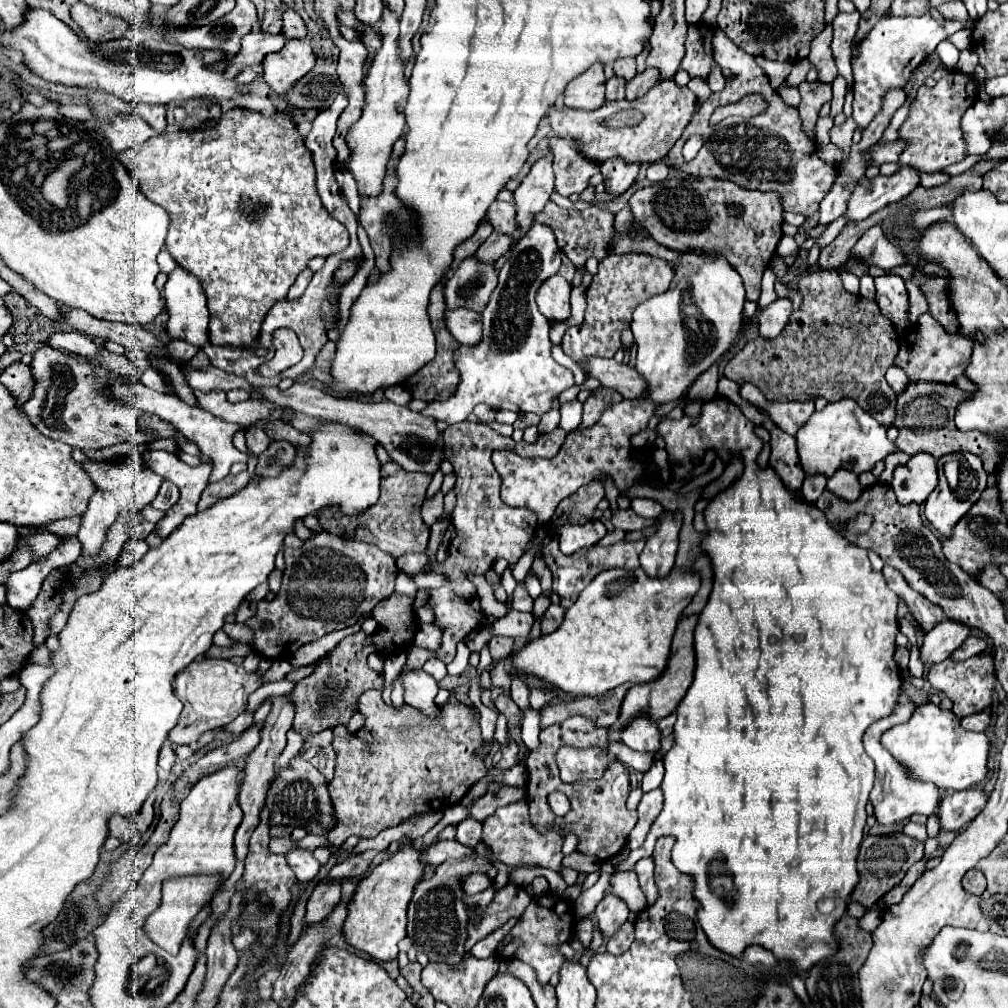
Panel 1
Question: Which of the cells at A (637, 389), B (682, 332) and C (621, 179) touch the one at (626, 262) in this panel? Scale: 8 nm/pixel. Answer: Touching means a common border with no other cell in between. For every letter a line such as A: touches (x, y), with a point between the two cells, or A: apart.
A: touches (595, 357)
B: touches (653, 295)
C: apart

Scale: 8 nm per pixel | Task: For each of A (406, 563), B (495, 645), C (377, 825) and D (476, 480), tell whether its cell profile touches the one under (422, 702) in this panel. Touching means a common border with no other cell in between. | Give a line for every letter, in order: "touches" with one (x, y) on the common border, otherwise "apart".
A: apart
B: apart
C: touches (424, 714)
D: touches (412, 670)

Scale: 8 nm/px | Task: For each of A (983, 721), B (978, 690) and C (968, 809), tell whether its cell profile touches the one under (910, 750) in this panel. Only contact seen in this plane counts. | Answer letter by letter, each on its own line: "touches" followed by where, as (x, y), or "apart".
A: touches (969, 730)
B: touches (955, 713)
C: touches (962, 790)

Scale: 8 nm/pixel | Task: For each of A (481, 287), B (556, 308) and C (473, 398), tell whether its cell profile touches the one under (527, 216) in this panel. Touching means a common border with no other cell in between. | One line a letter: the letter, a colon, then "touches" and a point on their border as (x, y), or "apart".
A: apart
B: apart
C: touches (528, 228)

